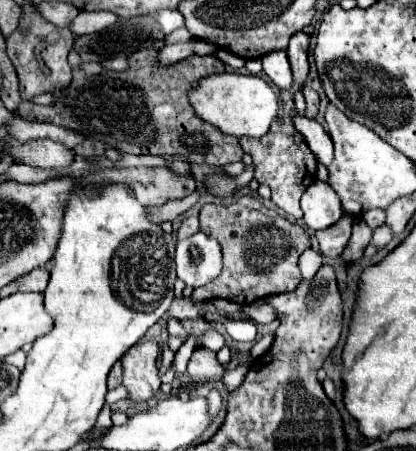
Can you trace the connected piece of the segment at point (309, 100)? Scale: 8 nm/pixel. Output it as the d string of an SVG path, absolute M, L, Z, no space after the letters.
M304 88L304 100L306 100L306 112L304 112L304 116L306 118L316 118L318 108L320 108L320 96L318 96L318 92L312 90L312 88Z

